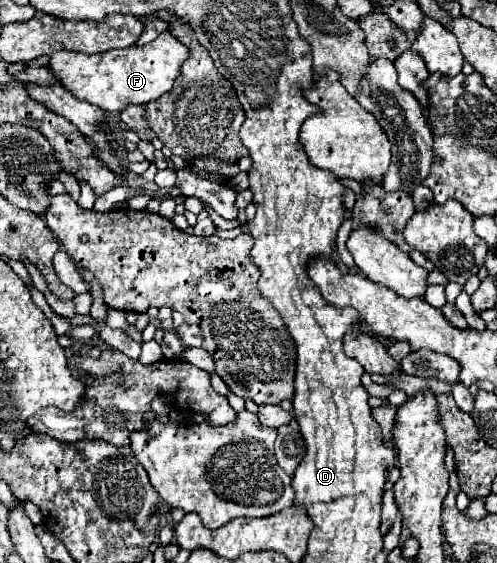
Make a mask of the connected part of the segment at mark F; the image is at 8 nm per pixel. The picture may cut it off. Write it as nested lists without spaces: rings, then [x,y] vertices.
[[[170,31],[160,33],[148,45],[132,45],[124,49],[112,49],[98,55],[58,51],[50,57],[48,67],[60,77],[62,85],[74,93],[74,97],[98,105],[104,111],[120,113],[128,105],[150,103],[174,87],[176,77],[184,61],[190,57],[190,49],[182,45]]]

